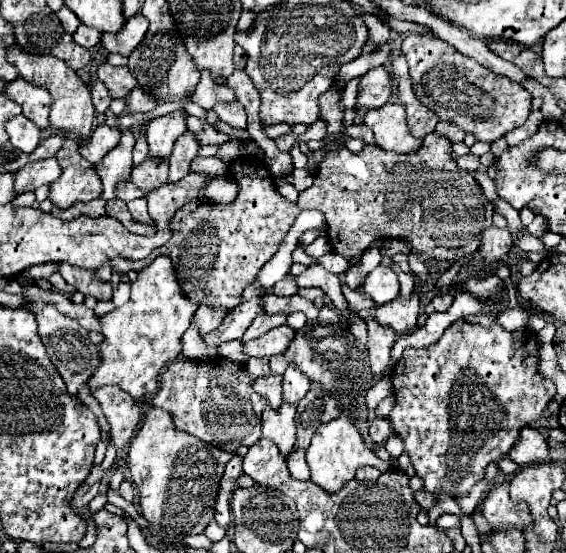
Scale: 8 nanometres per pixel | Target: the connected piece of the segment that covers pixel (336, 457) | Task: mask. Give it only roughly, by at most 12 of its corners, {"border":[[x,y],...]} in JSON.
{"border":[[348,417],[320,425],[306,451],[328,493],[374,465]]}

